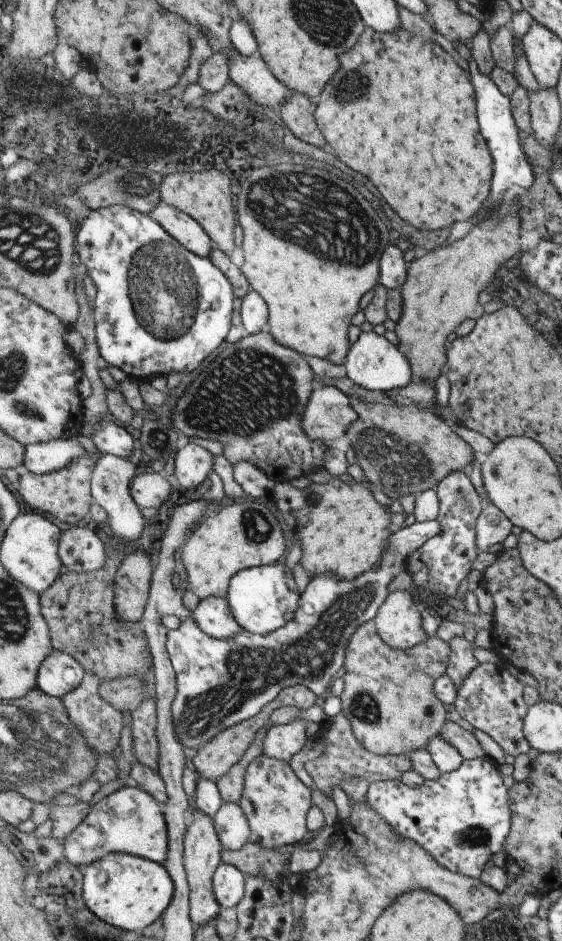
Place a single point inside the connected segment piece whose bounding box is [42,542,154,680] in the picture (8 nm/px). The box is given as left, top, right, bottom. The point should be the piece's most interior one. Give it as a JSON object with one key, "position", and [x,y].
{"position":[80,608]}

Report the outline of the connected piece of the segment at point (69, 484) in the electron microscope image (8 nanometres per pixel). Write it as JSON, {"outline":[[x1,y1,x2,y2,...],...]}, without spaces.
{"outline":[[89,453,81,455,73,460,70,465,59,470,38,475,28,471,19,478,19,494,24,502,31,508,39,508,43,512,50,512,55,517,67,524,79,522,85,518,85,514,92,510,92,476,96,467,95,458]]}

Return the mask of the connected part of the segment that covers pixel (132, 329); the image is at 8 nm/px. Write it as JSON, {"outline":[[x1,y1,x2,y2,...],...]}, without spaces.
{"outline":[[111,205,92,211,88,217,81,221,78,234,78,251,81,262,87,266,87,274,97,288,94,309,96,310,96,337,102,358,111,366,116,366,124,371,129,378,141,381,150,381,156,376,168,375,171,372,182,371,182,374,193,372,203,360,207,360,213,352,228,338,234,320,233,302,235,302,234,286,227,275,210,259,202,257,185,248,162,224,150,214,142,214,137,209,127,205]]}

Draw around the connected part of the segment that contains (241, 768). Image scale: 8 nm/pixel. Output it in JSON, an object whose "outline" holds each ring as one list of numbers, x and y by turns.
{"outline":[[262,732,263,736,259,736,246,755,233,767,226,775,217,781,222,797,225,803,239,803,246,786,246,778,248,776,248,766,257,757,262,755,263,739,268,732]]}

